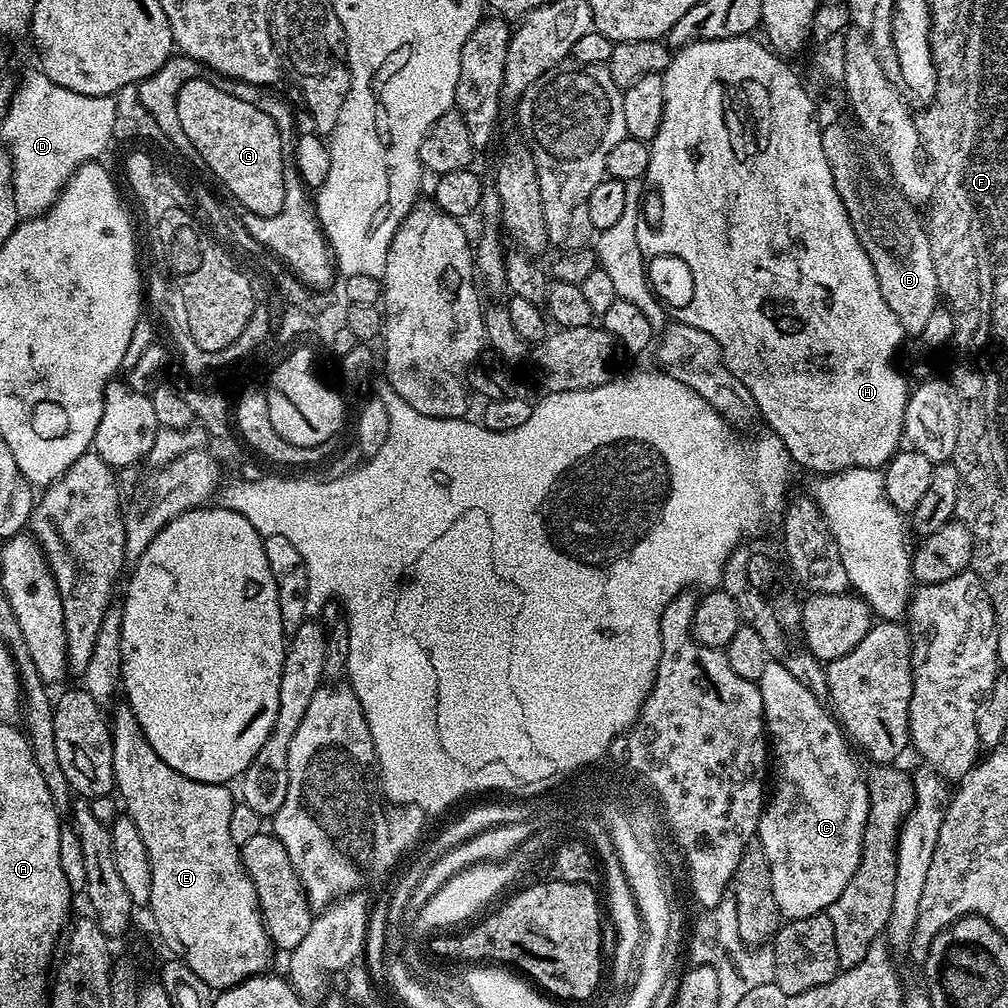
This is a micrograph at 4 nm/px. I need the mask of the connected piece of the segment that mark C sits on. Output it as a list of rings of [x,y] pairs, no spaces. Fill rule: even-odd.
[[[769,659],[766,670],[762,670],[762,678],[758,683],[762,694],[762,706],[764,707],[764,726],[770,740],[772,736],[773,742],[776,743],[776,752],[774,748],[776,789],[773,792],[771,789],[770,799],[765,803],[763,812],[760,813],[758,843],[769,860],[774,899],[778,904],[781,917],[785,921],[810,918],[814,914],[828,909],[836,901],[838,894],[842,894],[842,890],[846,890],[846,882],[850,882],[850,878],[854,878],[854,870],[858,870],[858,862],[862,854],[862,838],[864,837],[866,818],[868,817],[868,782],[865,773],[863,771],[860,773],[860,768],[856,765],[855,758],[852,757],[853,749],[850,747],[849,741],[846,739],[845,733],[842,731],[835,715],[825,705],[824,709],[820,705],[823,704],[821,697],[816,696],[801,680],[794,678],[794,674],[790,674],[790,670],[786,670],[786,666],[780,663],[779,659]]]

